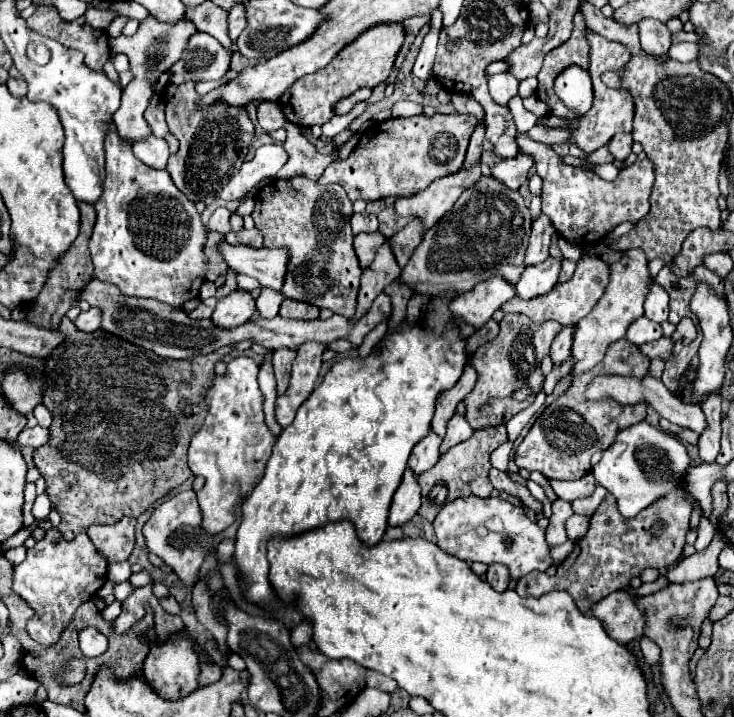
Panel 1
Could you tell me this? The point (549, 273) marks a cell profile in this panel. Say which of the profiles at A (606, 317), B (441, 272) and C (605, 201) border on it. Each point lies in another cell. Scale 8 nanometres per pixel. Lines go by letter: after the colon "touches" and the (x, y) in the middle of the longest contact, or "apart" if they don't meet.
A: apart
B: touches (519, 276)
C: apart

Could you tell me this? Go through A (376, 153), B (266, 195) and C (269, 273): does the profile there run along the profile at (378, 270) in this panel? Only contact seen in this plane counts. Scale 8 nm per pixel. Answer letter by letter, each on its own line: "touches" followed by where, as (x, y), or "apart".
A: apart
B: touches (357, 295)
C: apart

